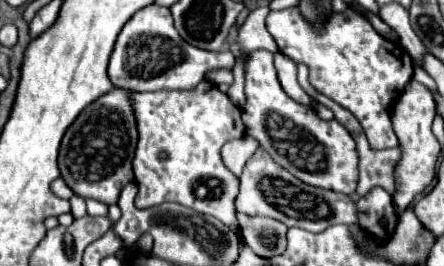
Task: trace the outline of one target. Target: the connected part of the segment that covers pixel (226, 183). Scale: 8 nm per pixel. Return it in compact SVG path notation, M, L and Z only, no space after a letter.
M207 79L189 91L131 93L131 107L137 119L137 131L139 131L139 141L137 141L135 159L133 159L135 183L139 187L135 205L139 209L145 209L161 201L177 201L195 211L215 215L219 221L227 223L229 227L237 223L235 199L237 199L237 189L239 189L239 177L231 173L225 167L225 163L221 161L221 147L227 141L239 139L245 135L245 125L241 121L241 109L233 105L233 101Z

